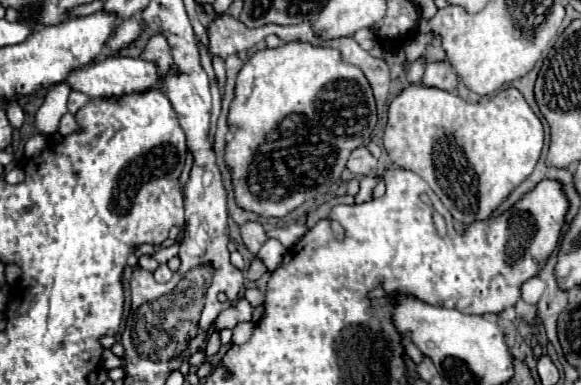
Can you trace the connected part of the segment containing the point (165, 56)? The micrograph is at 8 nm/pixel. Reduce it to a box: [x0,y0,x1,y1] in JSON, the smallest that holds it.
[141,33,173,73]

